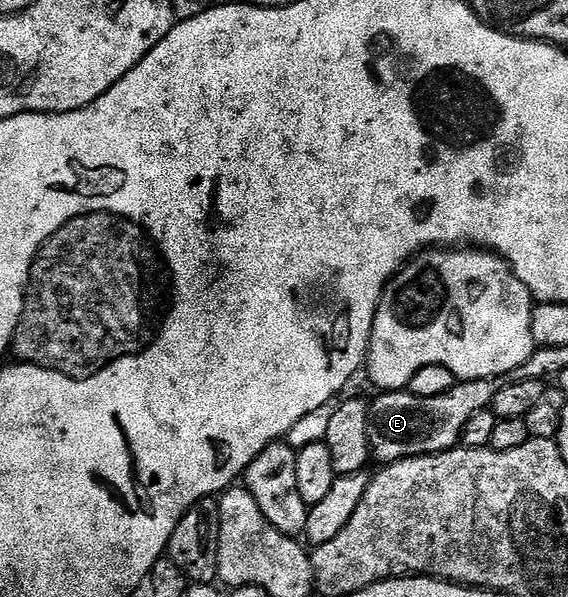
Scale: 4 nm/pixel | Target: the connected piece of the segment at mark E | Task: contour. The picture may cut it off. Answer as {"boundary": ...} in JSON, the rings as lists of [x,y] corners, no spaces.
{"boundary":[[[464,380],[456,383],[450,392],[437,394],[433,398],[421,398],[406,390],[379,394],[369,404],[372,457],[386,466],[405,458],[448,452],[462,441],[469,418],[490,409],[491,400],[499,387],[498,383],[490,380]]]}

